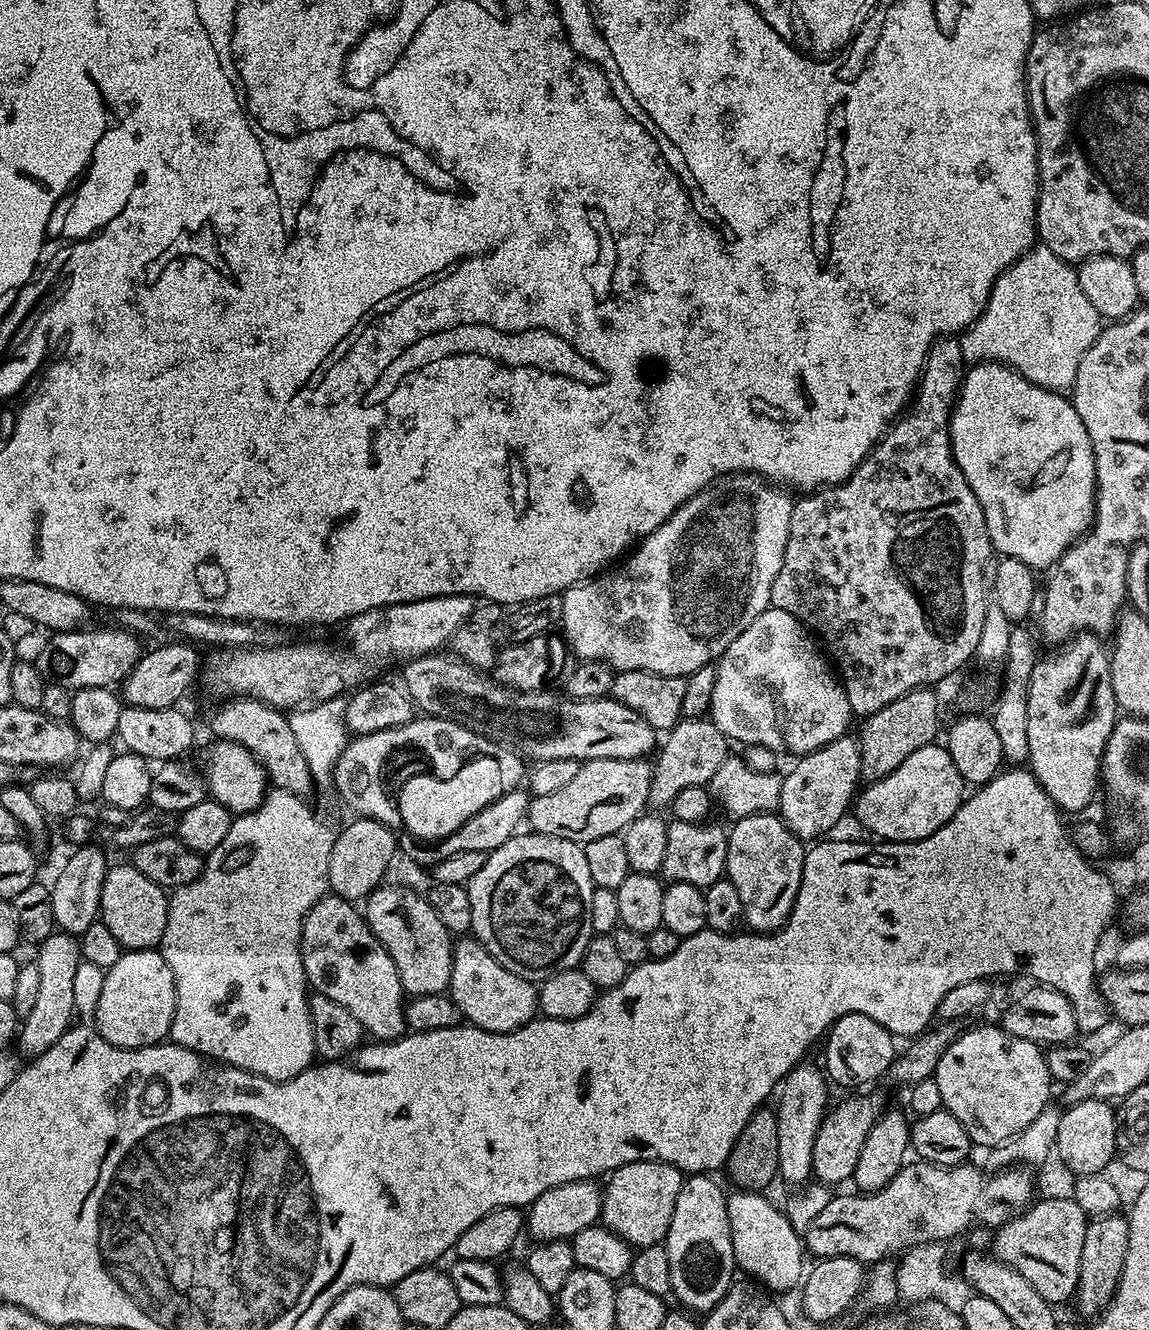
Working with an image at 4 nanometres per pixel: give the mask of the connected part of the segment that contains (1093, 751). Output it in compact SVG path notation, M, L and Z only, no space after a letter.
M1077 634L1059 645L1053 656L1037 659L1034 674L1030 678L1030 702L1028 704L1028 741L1030 754L1027 767L1034 778L1046 790L1061 813L1080 812L1098 796L1101 783L1100 763L1104 747L1114 730L1118 709L1112 689L1112 666L1109 653L1100 645L1101 637L1096 634Z

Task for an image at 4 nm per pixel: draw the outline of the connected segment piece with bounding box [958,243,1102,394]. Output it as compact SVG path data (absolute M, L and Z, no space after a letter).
M1037 243L1019 256L994 282L983 314L959 333L969 365L995 362L1013 368L1030 382L1061 394L1071 389L1082 354L1100 336L1102 317L1082 294L1078 271L1054 250Z

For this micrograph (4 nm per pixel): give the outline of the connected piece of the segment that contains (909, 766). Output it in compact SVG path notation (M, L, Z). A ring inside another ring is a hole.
M933 742L922 746L922 750L914 750L914 754L910 754L910 758L906 758L906 762L898 766L898 770L886 774L880 780L871 781L867 785L868 789L865 792L863 789L855 797L854 812L856 808L856 816L860 819L861 826L866 831L873 832L876 835L873 837L884 842L930 838L930 834L934 834L939 828L946 826L950 818L954 818L966 799L966 785L962 774L958 774L958 766L954 766L954 758L950 758L947 747L940 745L939 748L938 745L939 743Z

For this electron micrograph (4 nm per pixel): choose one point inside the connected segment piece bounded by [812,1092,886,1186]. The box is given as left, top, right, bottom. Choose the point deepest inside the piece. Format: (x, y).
(839, 1140)

